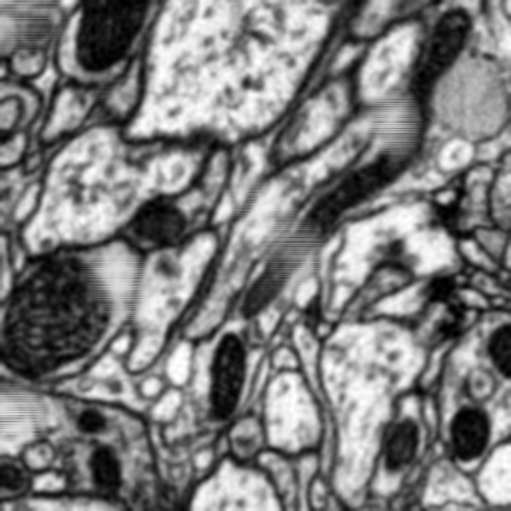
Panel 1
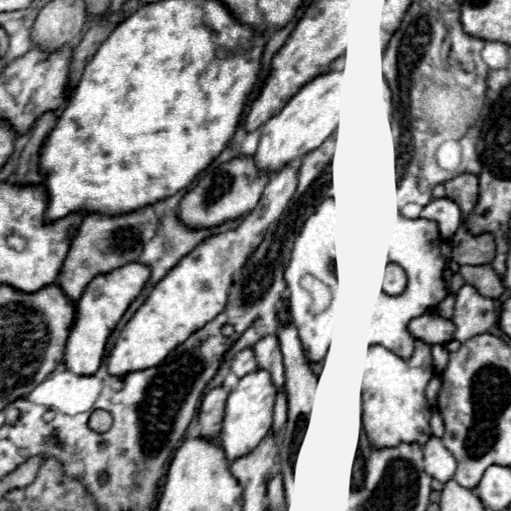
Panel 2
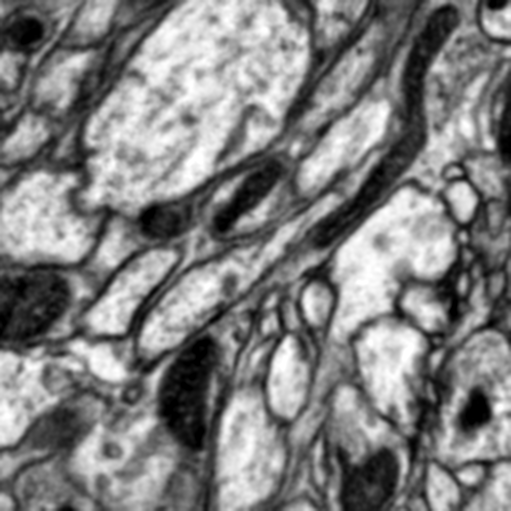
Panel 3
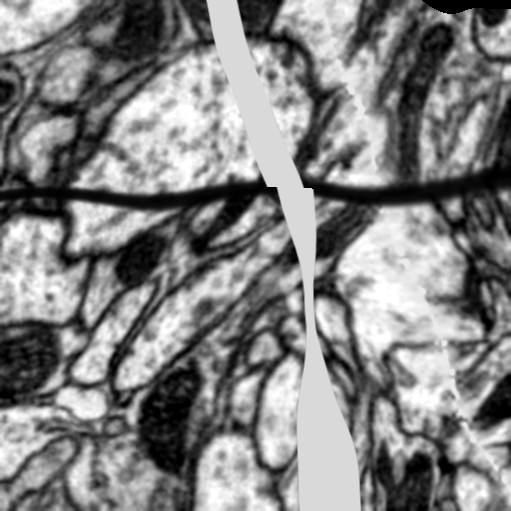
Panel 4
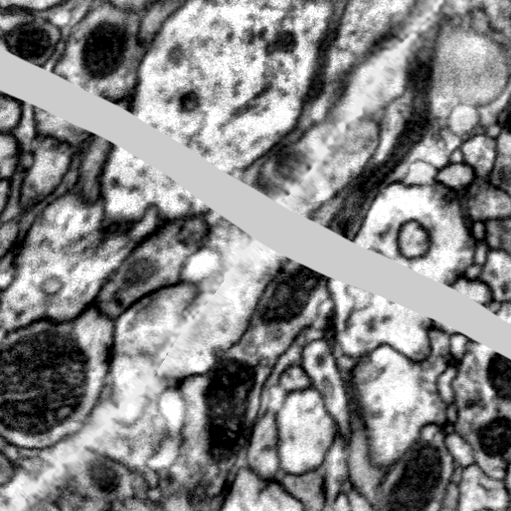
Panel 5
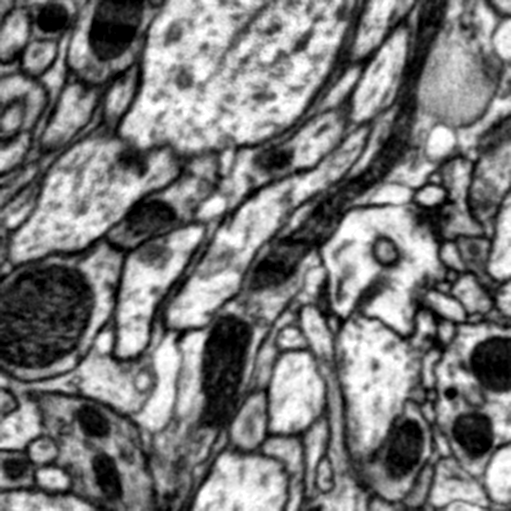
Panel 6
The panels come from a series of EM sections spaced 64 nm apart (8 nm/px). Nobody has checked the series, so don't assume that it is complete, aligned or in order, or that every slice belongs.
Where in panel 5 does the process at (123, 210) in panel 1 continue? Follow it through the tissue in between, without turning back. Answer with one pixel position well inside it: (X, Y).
(66, 240)

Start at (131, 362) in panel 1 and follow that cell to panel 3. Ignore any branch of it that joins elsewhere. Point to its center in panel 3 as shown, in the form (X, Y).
(112, 315)

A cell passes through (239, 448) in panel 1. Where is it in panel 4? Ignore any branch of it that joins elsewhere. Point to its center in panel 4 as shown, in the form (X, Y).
(243, 398)

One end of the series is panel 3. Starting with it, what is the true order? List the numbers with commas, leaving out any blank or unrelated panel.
3, 4, 2, 5, 6, 1

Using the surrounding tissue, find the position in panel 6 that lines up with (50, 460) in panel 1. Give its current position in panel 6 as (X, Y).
(55, 451)

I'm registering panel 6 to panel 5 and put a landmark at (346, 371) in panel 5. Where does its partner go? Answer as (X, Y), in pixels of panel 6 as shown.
(338, 337)

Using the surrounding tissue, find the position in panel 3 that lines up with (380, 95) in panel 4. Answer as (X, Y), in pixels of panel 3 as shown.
(388, 63)

